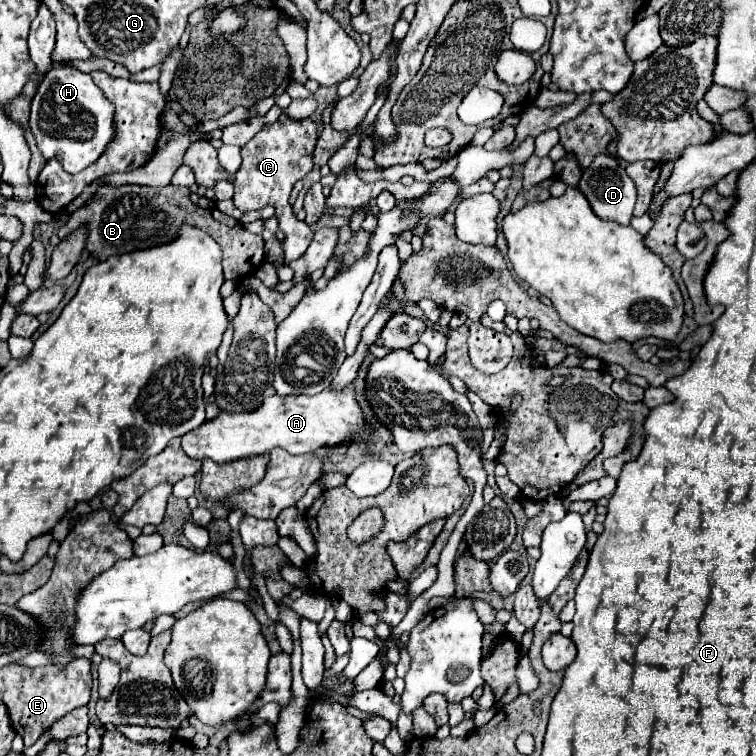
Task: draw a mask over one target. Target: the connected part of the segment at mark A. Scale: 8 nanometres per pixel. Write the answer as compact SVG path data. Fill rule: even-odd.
M328 388L316 396L270 396L256 412L248 414L228 414L220 412L214 420L204 422L200 428L188 432L182 436L182 450L186 456L192 456L194 460L212 458L214 462L232 462L244 456L254 454L266 454L272 448L284 448L288 454L312 454L320 448L334 448L342 444L360 444L368 442L372 432L372 426L366 422L364 412L356 400L354 392L336 392L334 388Z

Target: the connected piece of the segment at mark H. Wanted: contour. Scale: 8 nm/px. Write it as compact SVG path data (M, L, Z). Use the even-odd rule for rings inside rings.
M60 64L44 76L36 96L32 98L30 132L46 160L86 160L94 164L116 134L114 106L92 82L90 74Z

